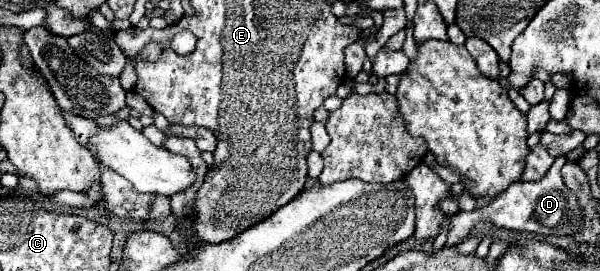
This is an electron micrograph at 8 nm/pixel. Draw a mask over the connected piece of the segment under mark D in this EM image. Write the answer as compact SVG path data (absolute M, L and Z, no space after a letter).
M556 158L556 162L552 164L552 170L548 170L548 174L542 180L516 182L516 186L510 186L508 190L504 190L504 194L494 198L484 208L474 208L470 212L458 212L452 218L446 246L454 246L454 244L462 242L468 236L468 232L472 230L472 226L482 220L488 220L500 228L524 230L524 232L534 232L534 234L542 234L542 236L574 236L584 226L584 212L578 204L576 194L572 190L568 190L568 186L564 184L564 180L560 176L560 168L564 166L564 162L566 162L566 158Z

